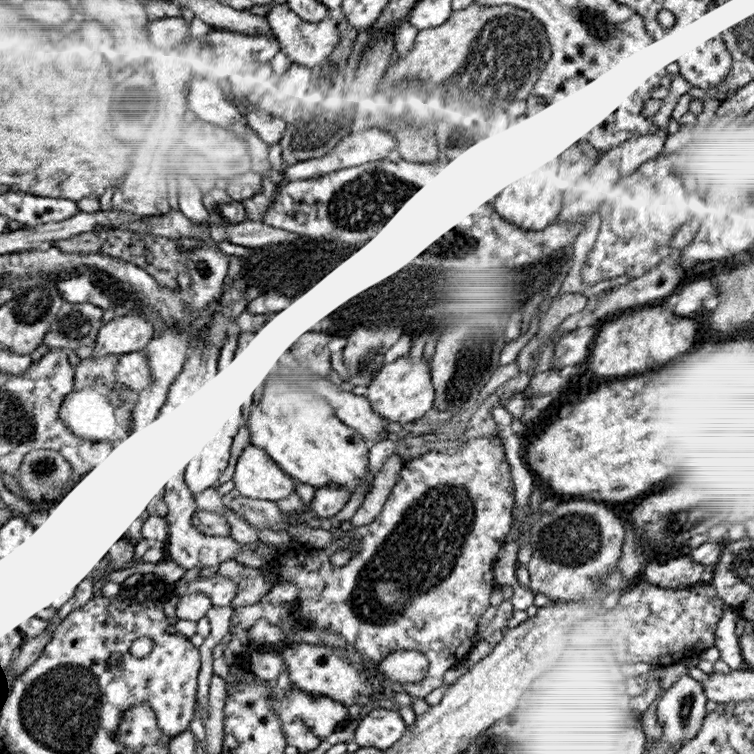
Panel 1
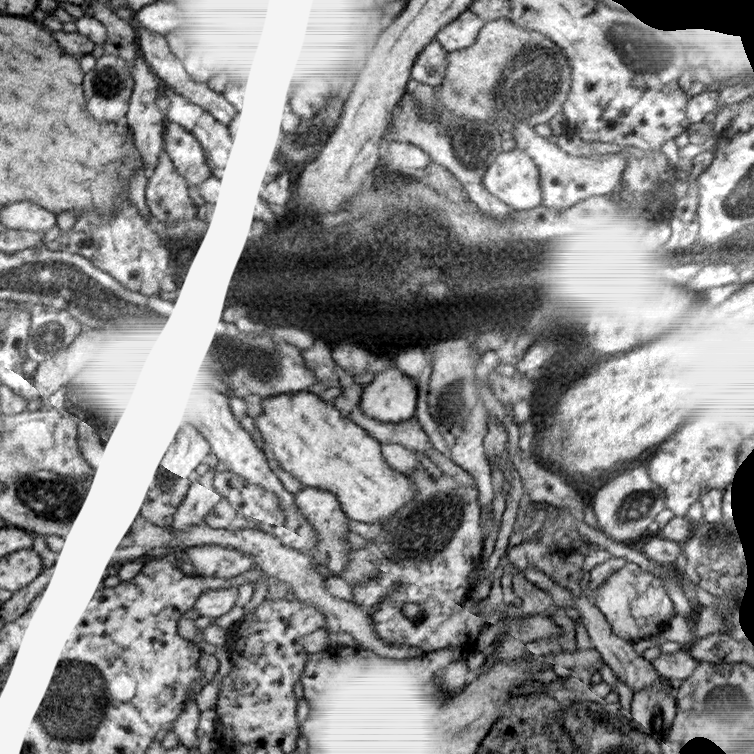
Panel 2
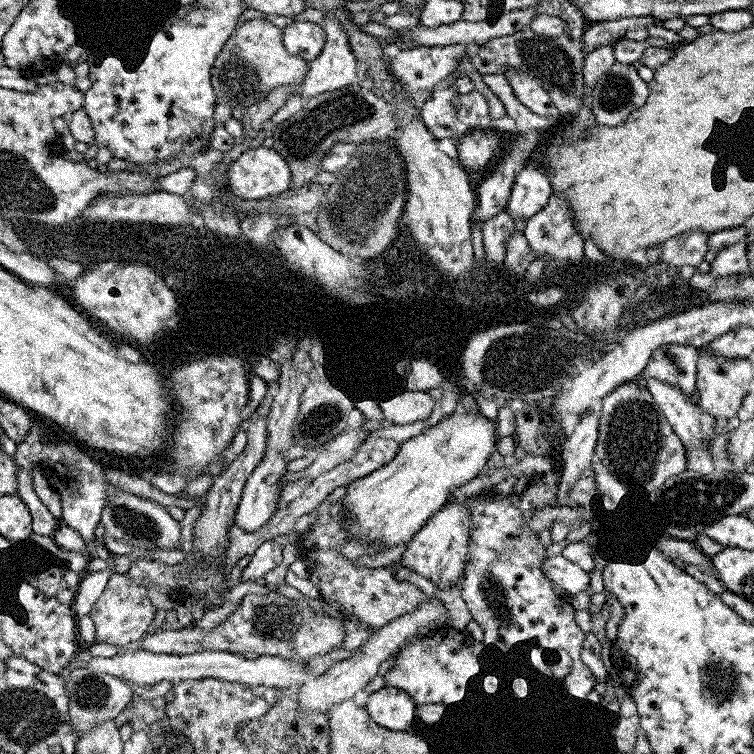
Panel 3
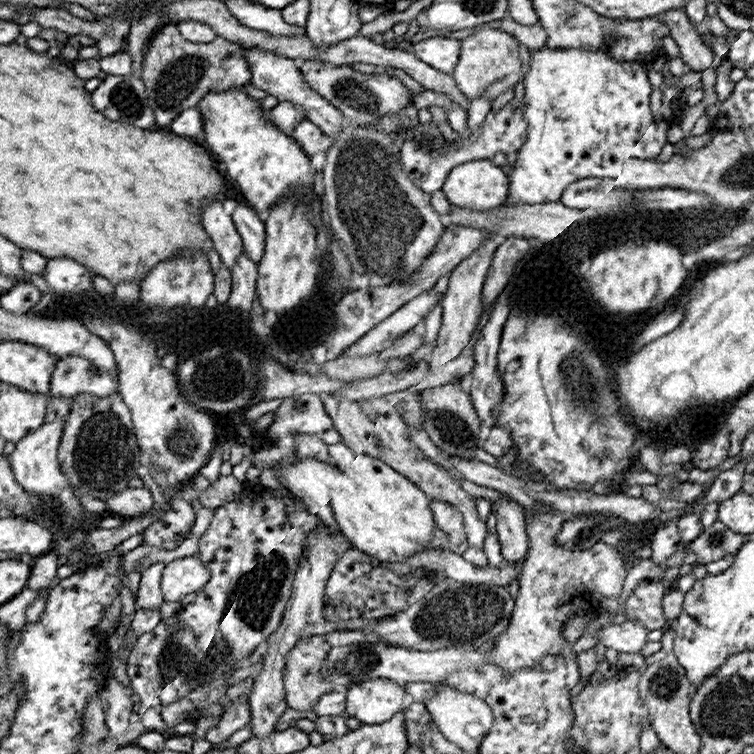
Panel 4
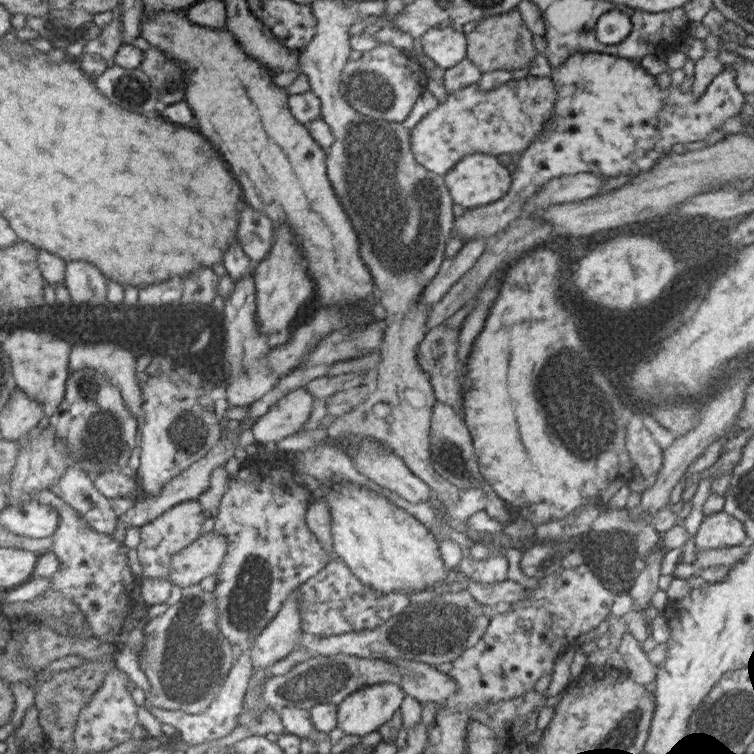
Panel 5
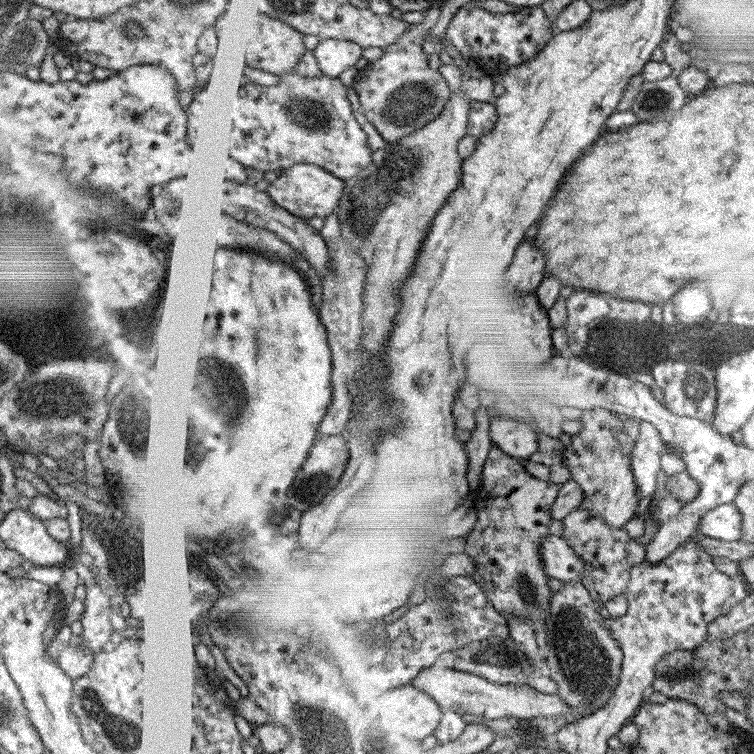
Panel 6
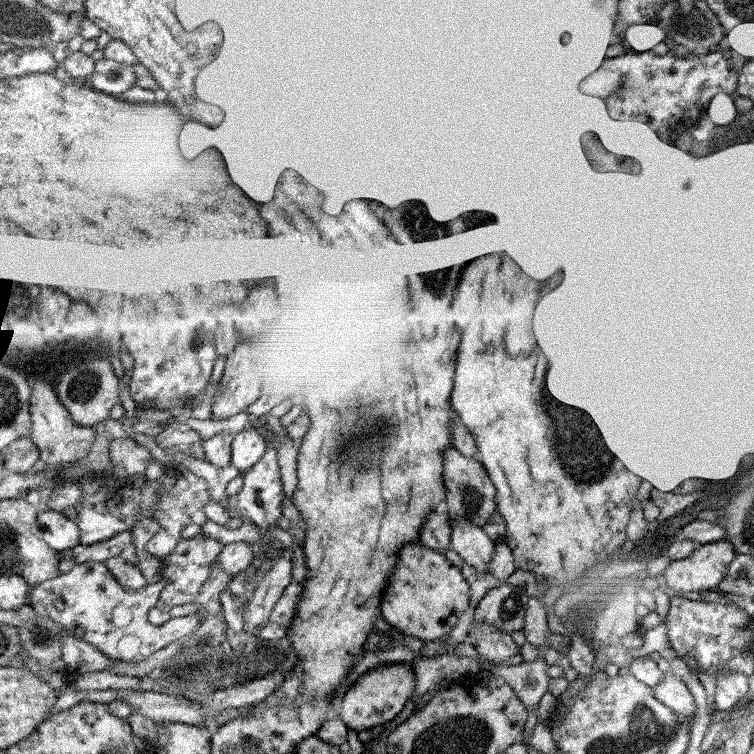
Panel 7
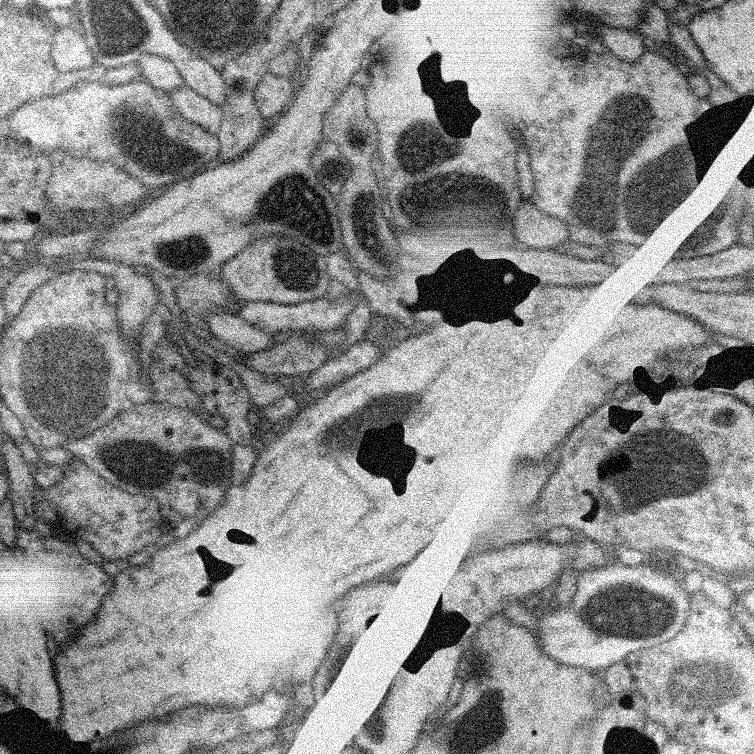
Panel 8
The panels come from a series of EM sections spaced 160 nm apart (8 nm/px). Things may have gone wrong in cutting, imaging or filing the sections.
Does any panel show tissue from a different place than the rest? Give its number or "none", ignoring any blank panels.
8

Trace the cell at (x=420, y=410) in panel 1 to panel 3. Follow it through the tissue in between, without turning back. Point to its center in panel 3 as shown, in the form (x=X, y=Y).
(x=399, y=408)

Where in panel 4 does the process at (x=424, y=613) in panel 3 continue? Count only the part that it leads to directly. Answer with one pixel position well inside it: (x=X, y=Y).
(x=465, y=719)

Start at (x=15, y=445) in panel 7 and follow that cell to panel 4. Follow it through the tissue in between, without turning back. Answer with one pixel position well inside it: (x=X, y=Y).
(x=17, y=415)

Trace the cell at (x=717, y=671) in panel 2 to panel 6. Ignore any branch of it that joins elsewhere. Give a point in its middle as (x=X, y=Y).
(x=5, y=725)

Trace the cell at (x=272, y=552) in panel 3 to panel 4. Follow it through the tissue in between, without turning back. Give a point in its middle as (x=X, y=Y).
(x=358, y=433)

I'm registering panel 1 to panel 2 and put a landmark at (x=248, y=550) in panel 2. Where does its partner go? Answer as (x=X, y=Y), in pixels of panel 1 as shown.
(x=223, y=546)

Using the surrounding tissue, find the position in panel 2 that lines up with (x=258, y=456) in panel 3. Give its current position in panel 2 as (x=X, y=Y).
(x=508, y=457)

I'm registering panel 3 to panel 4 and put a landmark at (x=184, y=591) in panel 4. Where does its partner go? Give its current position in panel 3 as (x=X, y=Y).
(x=560, y=580)

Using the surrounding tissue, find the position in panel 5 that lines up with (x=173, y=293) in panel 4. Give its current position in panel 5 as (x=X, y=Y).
(x=182, y=282)

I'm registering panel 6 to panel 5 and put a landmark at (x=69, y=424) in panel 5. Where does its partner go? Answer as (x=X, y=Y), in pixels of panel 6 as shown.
(x=705, y=433)

